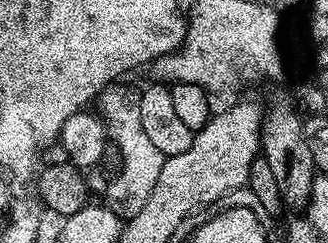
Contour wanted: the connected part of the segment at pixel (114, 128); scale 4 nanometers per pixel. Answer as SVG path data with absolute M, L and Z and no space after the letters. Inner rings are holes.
M111 83L98 94L96 109L103 121L111 142L118 144L122 152L122 174L106 189L105 204L120 219L129 219L140 215L140 207L148 203L148 195L152 195L152 187L156 187L156 179L160 176L160 167L164 167L166 158L155 144L148 139L147 132L140 120L139 90L129 89L126 83Z

